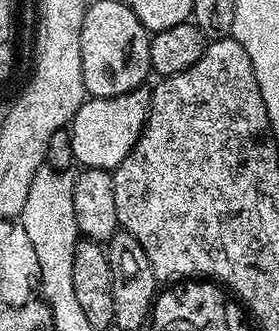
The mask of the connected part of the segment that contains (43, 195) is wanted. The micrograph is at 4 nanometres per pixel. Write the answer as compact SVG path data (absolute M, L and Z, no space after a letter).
M51 165L40 168L18 218L38 258L40 285L46 281L73 281L74 251L80 240L74 216L74 181L75 174L72 171L54 169Z

